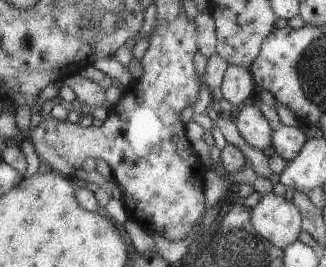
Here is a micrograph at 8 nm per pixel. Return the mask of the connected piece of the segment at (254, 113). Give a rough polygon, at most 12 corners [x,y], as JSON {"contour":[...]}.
{"contour":[[245,104],[233,118],[237,132],[261,152],[273,132],[259,109]]}

